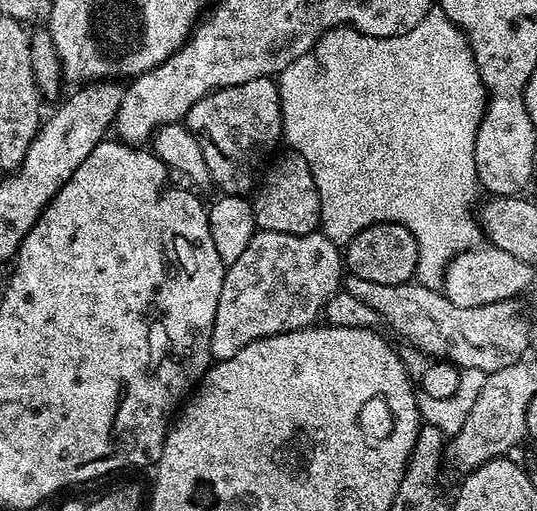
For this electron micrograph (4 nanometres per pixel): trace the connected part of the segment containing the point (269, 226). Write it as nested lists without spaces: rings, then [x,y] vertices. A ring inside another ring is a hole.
[[[291,151],[285,154],[273,160],[272,169],[267,171],[256,197],[253,196],[254,224],[261,231],[310,235],[321,224],[319,191],[307,161]]]

